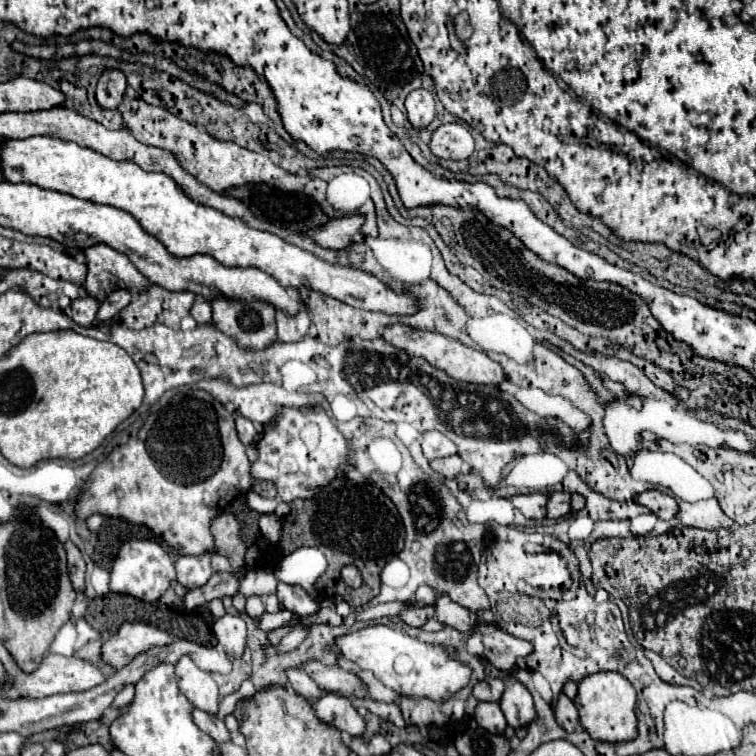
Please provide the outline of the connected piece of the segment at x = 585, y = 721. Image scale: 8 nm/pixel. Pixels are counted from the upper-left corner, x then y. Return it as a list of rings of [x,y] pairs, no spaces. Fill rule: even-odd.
[[[597,672],[597,674],[585,676],[579,682],[579,690],[573,702],[579,710],[581,726],[589,732],[591,738],[603,740],[603,742],[619,742],[619,740],[635,738],[635,732],[637,732],[635,688],[619,672]]]

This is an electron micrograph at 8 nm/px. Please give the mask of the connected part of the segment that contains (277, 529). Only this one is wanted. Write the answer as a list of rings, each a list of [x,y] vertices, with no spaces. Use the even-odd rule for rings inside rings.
[[[265,514],[259,518],[261,536],[269,540],[269,544],[277,544],[281,540],[281,520],[275,514]]]

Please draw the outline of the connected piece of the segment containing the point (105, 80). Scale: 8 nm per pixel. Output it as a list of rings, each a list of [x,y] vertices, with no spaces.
[[[107,68],[97,84],[97,102],[103,108],[117,108],[121,104],[121,98],[125,94],[127,88],[127,80],[125,74],[121,70],[115,68]]]

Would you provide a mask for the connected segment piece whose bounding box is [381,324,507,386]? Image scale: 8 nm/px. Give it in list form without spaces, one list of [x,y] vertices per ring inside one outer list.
[[[395,324],[391,328],[385,328],[381,332],[381,336],[387,342],[391,342],[395,348],[403,348],[411,356],[423,356],[431,366],[447,372],[455,380],[471,382],[471,384],[489,384],[489,386],[497,386],[503,380],[507,380],[499,362],[491,360],[483,350],[475,350],[475,348],[469,348],[469,346],[461,344],[457,338],[447,338],[439,332],[419,330],[419,328],[411,328],[411,326],[405,326],[405,324]]]

